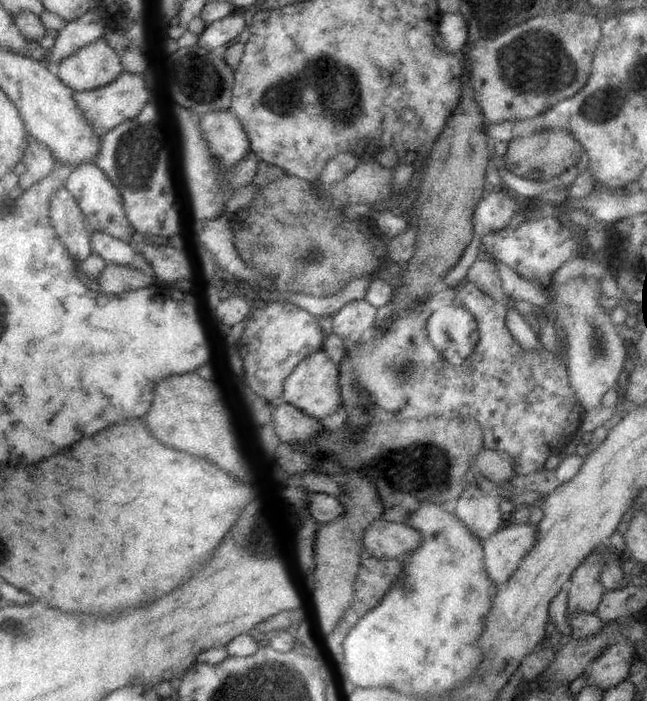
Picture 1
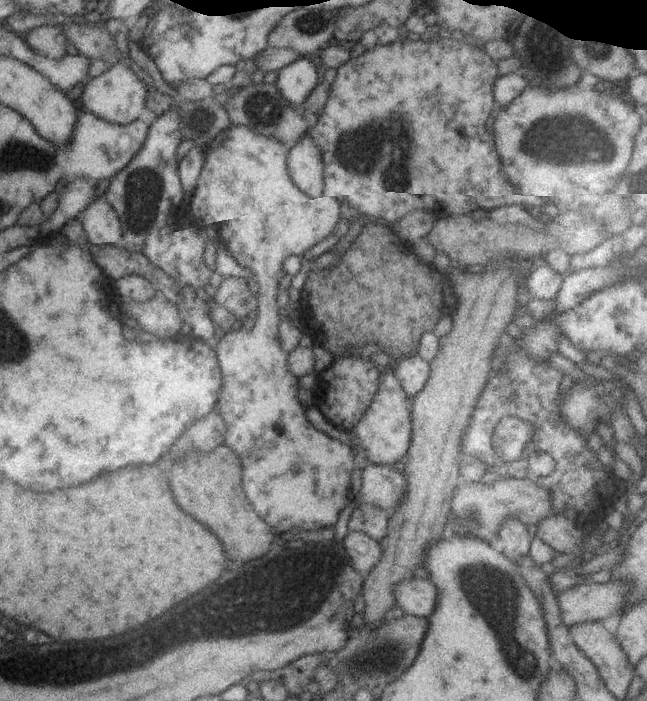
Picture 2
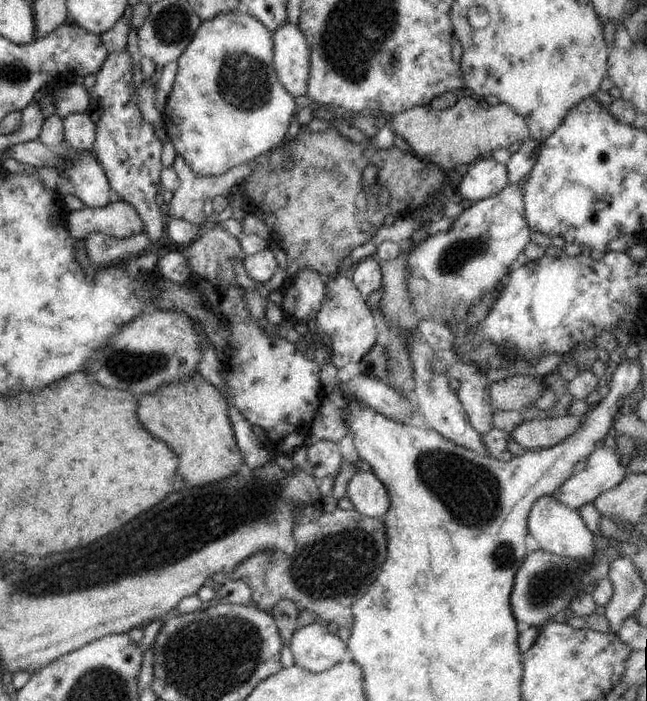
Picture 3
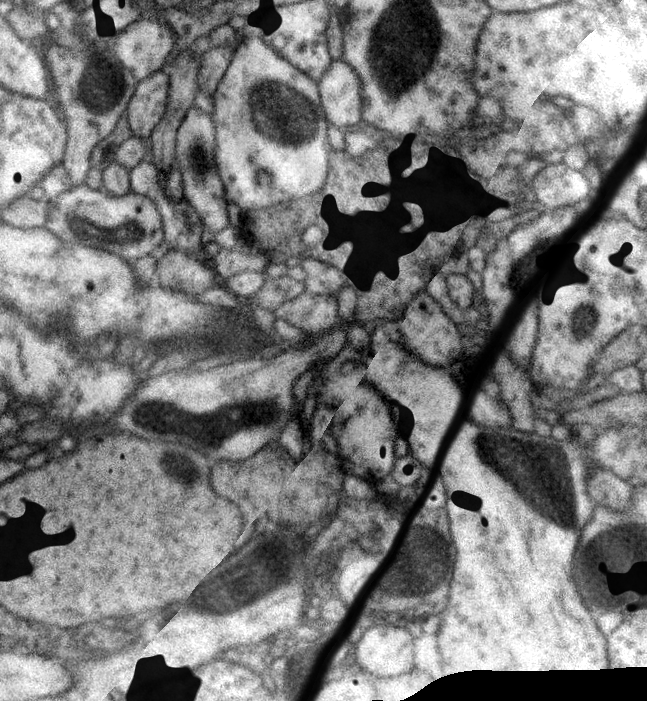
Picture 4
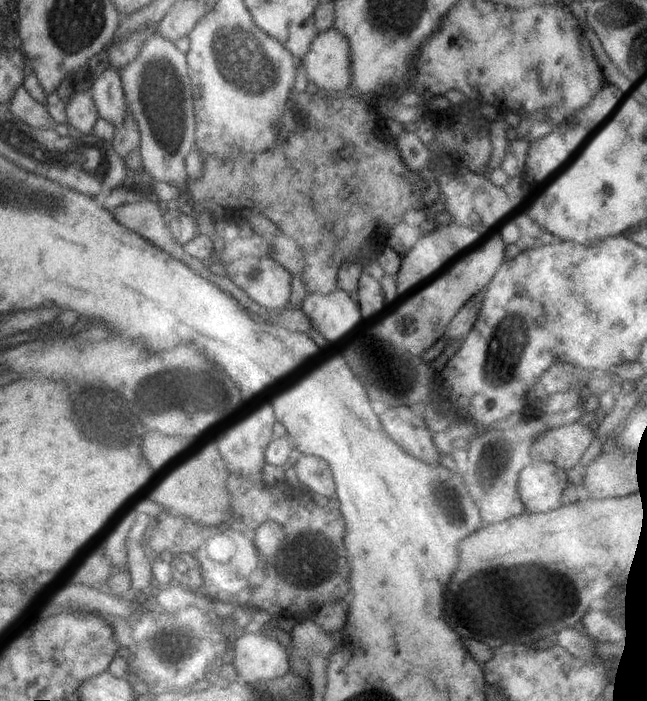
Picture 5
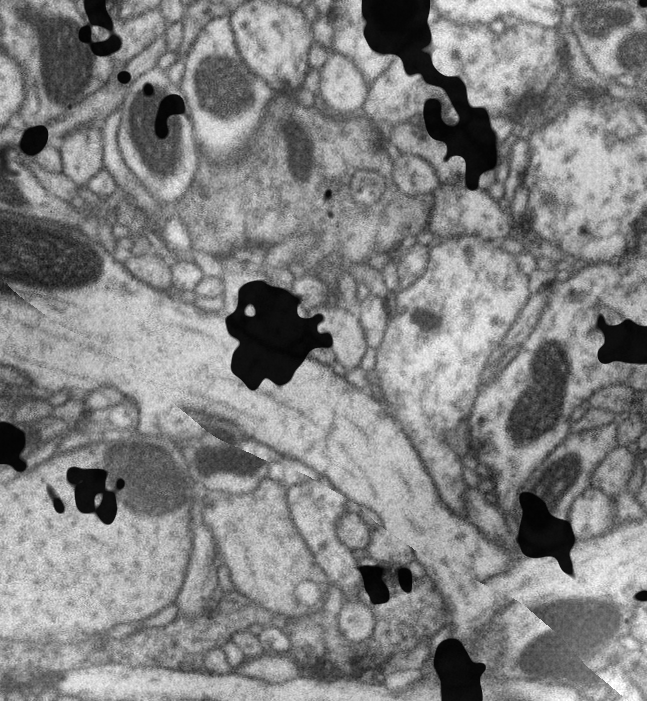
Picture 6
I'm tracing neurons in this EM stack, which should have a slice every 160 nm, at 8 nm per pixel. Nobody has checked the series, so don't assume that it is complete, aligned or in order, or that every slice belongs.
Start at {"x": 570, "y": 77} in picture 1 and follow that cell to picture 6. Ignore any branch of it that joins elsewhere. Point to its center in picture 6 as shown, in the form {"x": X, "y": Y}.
{"x": 445, "y": 63}

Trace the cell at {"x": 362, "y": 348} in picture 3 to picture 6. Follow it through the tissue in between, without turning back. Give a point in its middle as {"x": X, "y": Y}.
{"x": 333, "y": 327}

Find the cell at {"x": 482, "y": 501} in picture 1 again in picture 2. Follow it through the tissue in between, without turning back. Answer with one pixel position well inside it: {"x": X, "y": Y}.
{"x": 513, "y": 532}

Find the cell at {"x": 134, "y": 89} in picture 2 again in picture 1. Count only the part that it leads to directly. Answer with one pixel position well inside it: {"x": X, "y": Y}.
{"x": 92, "y": 66}

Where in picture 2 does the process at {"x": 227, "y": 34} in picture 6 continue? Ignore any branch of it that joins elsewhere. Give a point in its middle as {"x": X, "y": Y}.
{"x": 245, "y": 207}

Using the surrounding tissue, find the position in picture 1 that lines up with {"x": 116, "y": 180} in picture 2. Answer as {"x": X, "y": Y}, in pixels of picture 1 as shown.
{"x": 106, "y": 136}

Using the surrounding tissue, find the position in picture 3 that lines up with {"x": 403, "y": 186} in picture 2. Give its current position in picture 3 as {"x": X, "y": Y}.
{"x": 371, "y": 83}

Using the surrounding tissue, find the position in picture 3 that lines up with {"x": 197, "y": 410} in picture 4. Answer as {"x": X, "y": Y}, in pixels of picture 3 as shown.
{"x": 138, "y": 359}

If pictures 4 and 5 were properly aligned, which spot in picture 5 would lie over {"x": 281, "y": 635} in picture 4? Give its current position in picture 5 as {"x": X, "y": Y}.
{"x": 131, "y": 586}

